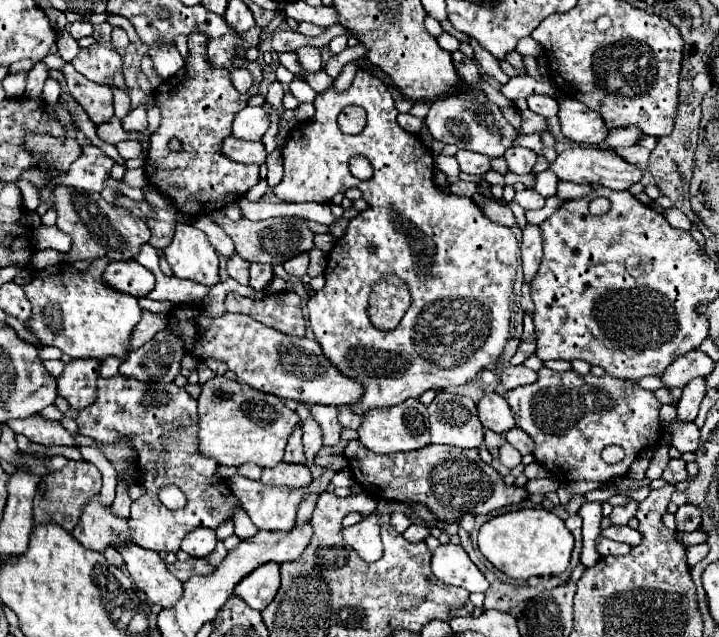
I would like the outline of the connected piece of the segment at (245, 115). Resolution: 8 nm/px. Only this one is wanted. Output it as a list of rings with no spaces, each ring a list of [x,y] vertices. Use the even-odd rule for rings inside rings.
[[[260,107],[242,109],[232,125],[232,135],[244,141],[262,141],[270,127],[270,115]]]

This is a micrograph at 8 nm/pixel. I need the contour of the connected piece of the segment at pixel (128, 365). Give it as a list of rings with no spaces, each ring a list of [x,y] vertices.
[[[162,329],[122,361],[120,375],[136,377],[138,381],[172,383],[180,373],[182,357],[184,349],[178,337],[168,333],[168,329]]]

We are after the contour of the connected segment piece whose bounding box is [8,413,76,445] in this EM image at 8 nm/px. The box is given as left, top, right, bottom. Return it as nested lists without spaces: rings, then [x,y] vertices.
[[[36,413],[36,417],[26,419],[12,419],[8,427],[14,433],[26,435],[30,441],[40,445],[76,445],[72,435],[62,427],[60,421],[48,421]]]

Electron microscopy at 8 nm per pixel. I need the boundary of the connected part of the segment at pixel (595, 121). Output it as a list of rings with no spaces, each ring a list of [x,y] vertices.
[[[556,95],[558,99],[558,119],[564,137],[580,145],[600,145],[608,133],[602,117],[588,109],[584,103]]]

